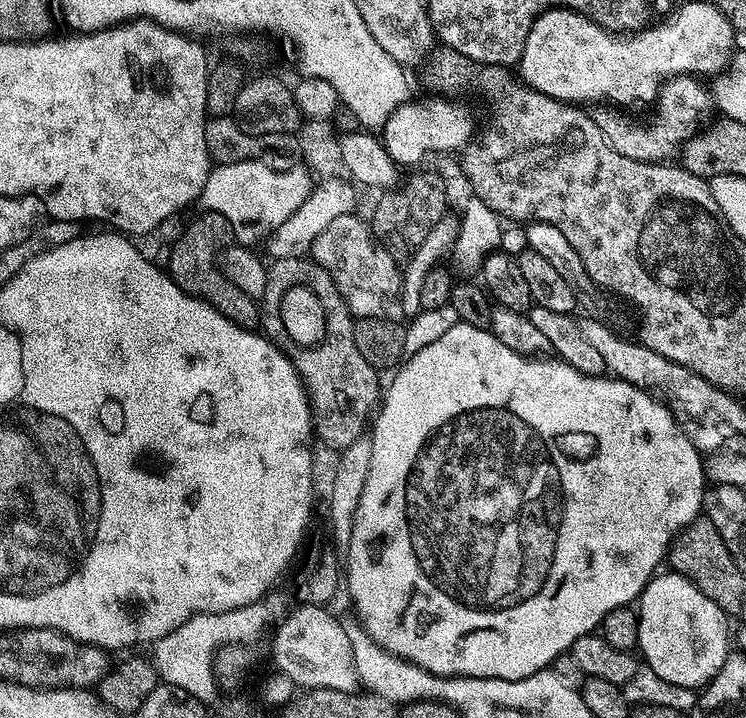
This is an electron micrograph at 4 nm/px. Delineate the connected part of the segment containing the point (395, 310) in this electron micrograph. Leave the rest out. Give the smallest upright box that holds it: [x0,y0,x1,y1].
[310,214,402,320]

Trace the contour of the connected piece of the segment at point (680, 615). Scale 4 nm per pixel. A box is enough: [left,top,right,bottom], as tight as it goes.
[638,570,730,689]

